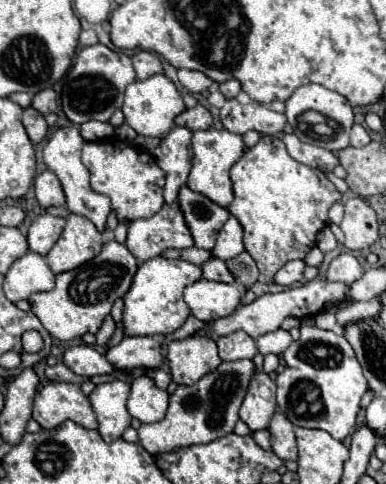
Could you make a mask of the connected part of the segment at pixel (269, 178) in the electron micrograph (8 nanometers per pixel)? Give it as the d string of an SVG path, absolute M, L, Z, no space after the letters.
M269 136L259 140L253 148L247 148L241 160L231 166L231 184L233 184L235 200L229 204L229 212L239 218L245 230L245 250L257 262L259 272L269 278L273 278L273 274L289 260L295 258L303 260L307 256L307 252L315 246L317 232L329 224L325 214L335 202L343 198L341 192L337 192L335 184L325 176L325 172L299 164L287 154L287 148L281 140Z

